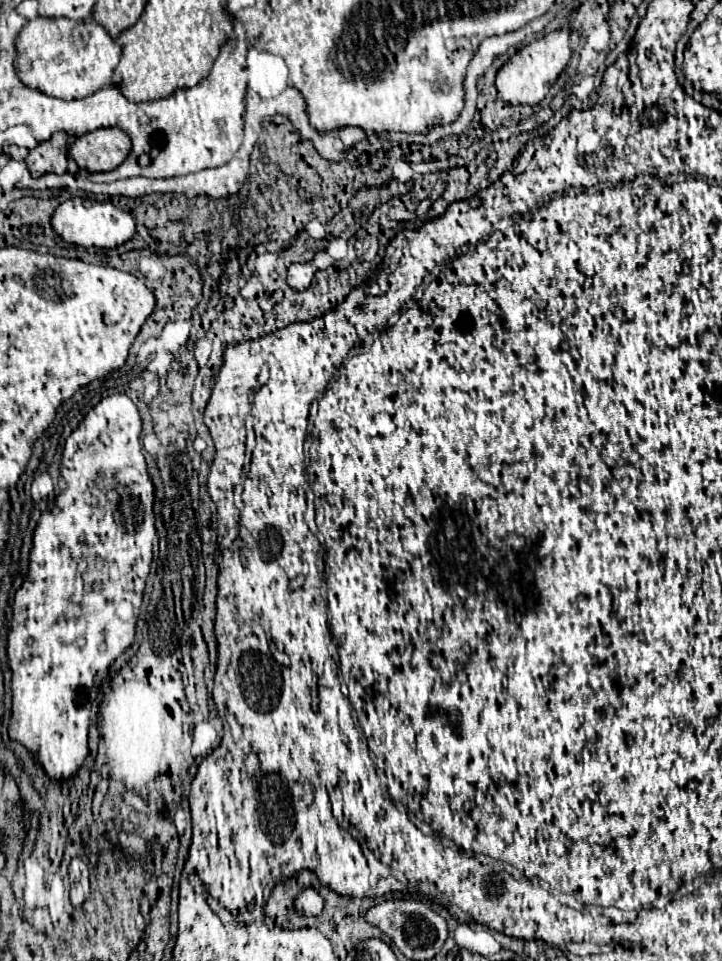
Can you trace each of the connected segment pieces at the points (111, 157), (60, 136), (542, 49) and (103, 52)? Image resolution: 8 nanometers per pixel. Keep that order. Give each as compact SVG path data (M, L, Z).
M117 127L95 129L73 141L69 147L69 157L77 161L79 169L93 171L113 171L131 153L131 139L125 131Z
M65 131L53 133L49 141L39 143L27 155L27 165L33 177L41 177L45 173L63 175L67 171L67 143L69 135Z
M559 29L553 33L547 33L541 39L535 39L527 47L519 49L513 57L509 57L495 75L497 97L505 103L511 103L511 105L537 105L537 103L541 103L571 57L569 37L571 37L569 31Z
M31 19L17 37L15 67L23 83L59 99L83 99L113 85L113 71L119 65L121 45L95 19Z

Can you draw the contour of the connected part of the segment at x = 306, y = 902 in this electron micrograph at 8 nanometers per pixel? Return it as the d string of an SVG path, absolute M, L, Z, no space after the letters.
M313 887L301 889L301 893L295 897L295 911L305 917L319 915L323 911L323 905L325 905L325 899Z

